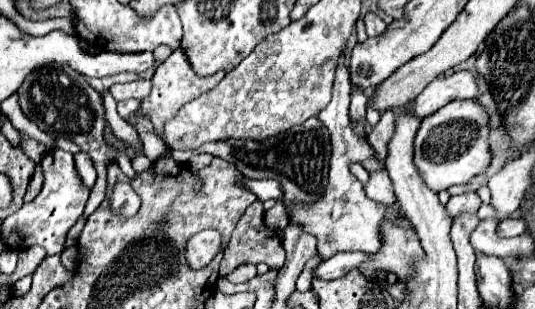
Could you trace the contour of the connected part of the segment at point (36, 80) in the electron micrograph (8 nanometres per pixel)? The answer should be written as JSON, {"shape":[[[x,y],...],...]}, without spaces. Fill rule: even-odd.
{"shape":[[[50,63],[48,67],[40,67],[36,71],[32,71],[32,75],[28,75],[28,79],[24,79],[24,83],[18,89],[18,97],[20,97],[20,107],[24,111],[24,115],[30,121],[36,121],[40,131],[52,135],[52,137],[62,137],[62,139],[70,139],[74,141],[82,151],[86,151],[92,161],[94,167],[98,171],[98,179],[96,185],[92,187],[88,205],[84,209],[84,215],[92,215],[98,205],[102,203],[102,199],[106,197],[106,171],[108,171],[108,163],[116,161],[116,149],[112,145],[108,145],[104,131],[106,131],[106,115],[104,115],[104,105],[102,105],[102,93],[98,93],[96,89],[92,89],[88,85],[88,81],[72,71],[70,67],[56,67],[56,63]]]}

